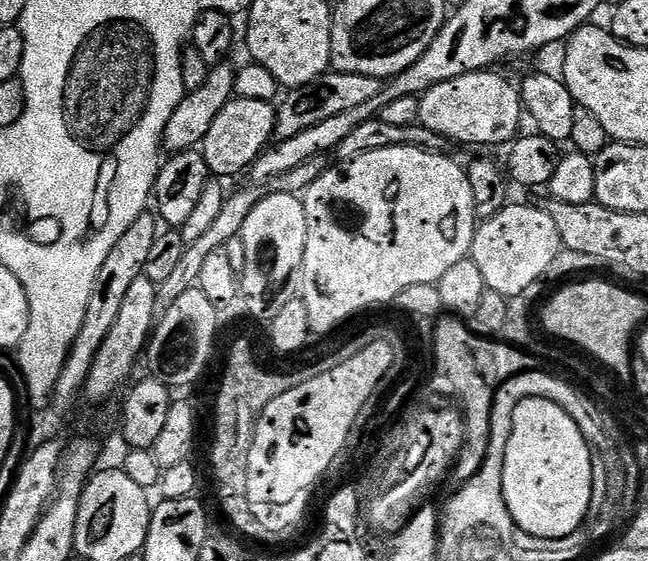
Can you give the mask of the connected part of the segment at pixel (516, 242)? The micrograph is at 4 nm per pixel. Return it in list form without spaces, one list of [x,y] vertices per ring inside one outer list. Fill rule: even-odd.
[[[512,202],[477,227],[470,258],[478,266],[487,291],[511,298],[535,289],[535,284],[547,277],[550,262],[561,250],[558,226],[547,210]]]

